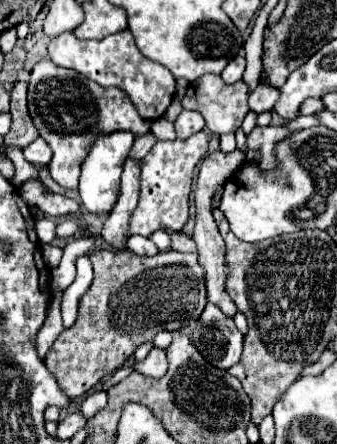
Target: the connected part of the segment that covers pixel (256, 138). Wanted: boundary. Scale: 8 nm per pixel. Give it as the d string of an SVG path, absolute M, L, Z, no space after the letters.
M255 126L253 132L247 136L247 146L249 148L261 148L261 170L269 172L277 168L277 156L275 156L275 146L291 136L291 130L285 126Z

